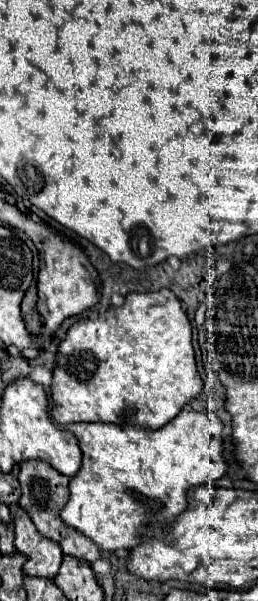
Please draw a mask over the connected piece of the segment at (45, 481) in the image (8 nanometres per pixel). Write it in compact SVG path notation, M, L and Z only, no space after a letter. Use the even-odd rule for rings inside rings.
M26 460L20 464L18 482L22 488L22 496L20 496L18 504L28 512L28 516L32 518L32 522L40 534L44 534L50 540L56 540L62 546L64 554L70 554L70 556L76 556L76 558L82 558L88 562L94 562L96 558L100 558L98 546L94 546L82 532L66 526L60 518L60 508L68 502L68 496L70 496L68 494L68 478L64 474L54 470L44 460Z

